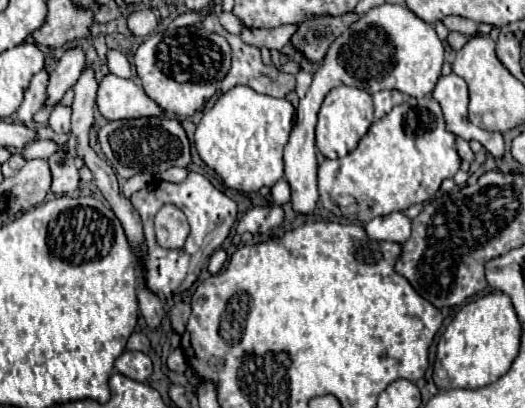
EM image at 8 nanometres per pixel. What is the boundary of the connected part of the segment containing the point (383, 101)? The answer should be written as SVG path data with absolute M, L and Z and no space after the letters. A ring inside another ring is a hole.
M396 89L376 92L376 94L372 94L372 98L374 98L374 108L376 108L376 112L374 112L374 118L376 118L376 120L380 120L380 118L386 116L394 106L402 104L402 102L406 100L405 96Z

